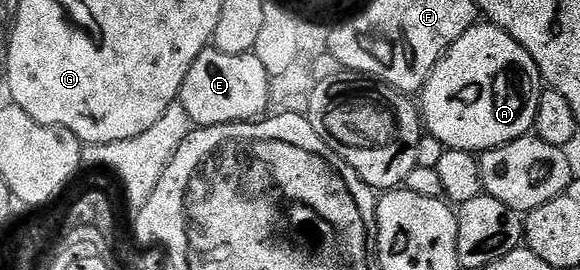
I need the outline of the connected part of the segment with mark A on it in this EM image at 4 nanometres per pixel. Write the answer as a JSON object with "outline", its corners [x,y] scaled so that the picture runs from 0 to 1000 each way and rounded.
{"outline":[[[840,78],[822,81],[819,100],[803,107],[783,167],[748,241],[731,333],[721,352],[721,407],[728,430],[736,496],[747,500],[774,559],[810,559],[833,567],[855,544],[871,544],[888,515],[902,515],[922,474],[928,374],[934,333],[931,259],[879,122]]]}

